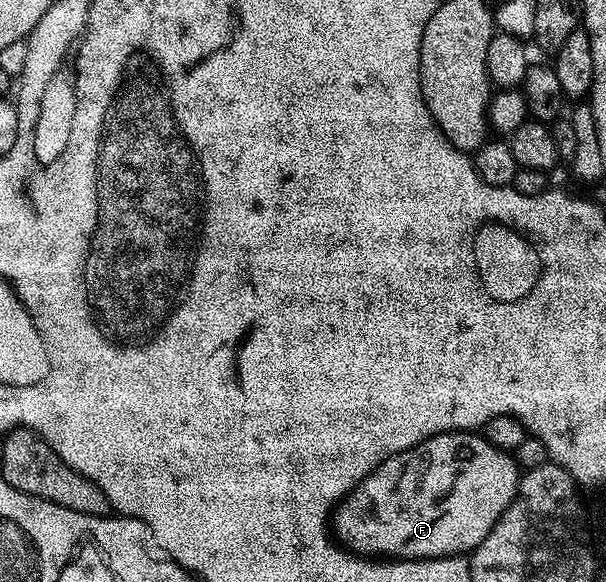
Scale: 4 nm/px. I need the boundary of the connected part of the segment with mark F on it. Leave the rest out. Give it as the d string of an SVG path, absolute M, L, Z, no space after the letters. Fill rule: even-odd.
M477 432L436 434L409 450L379 464L337 508L333 522L336 535L351 550L363 556L403 558L448 558L468 555L495 528L519 493L522 471L512 453L500 450Z

